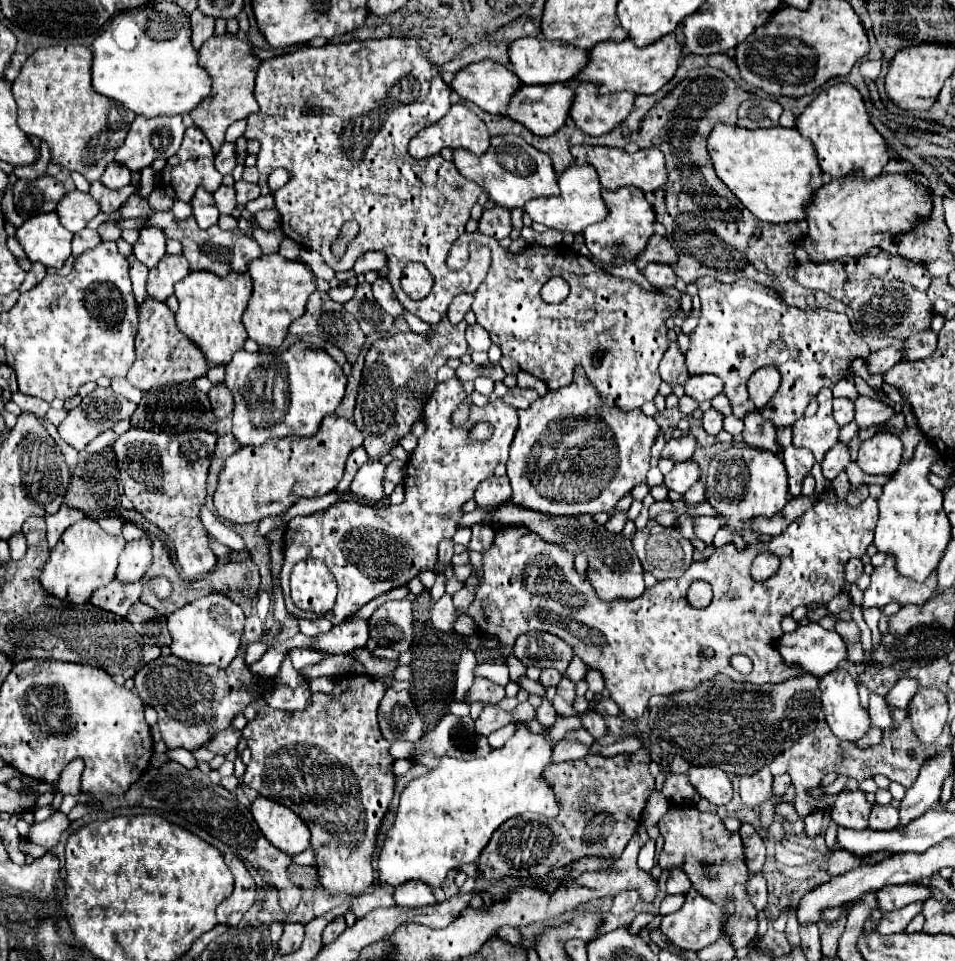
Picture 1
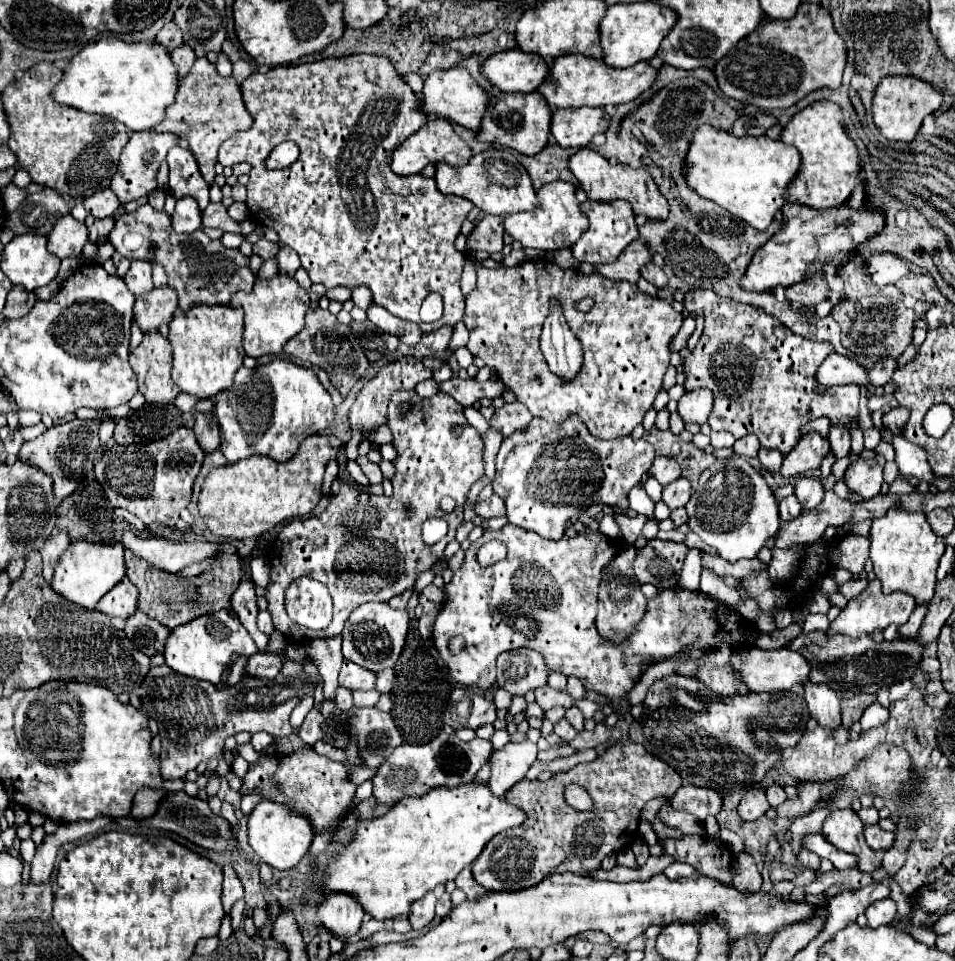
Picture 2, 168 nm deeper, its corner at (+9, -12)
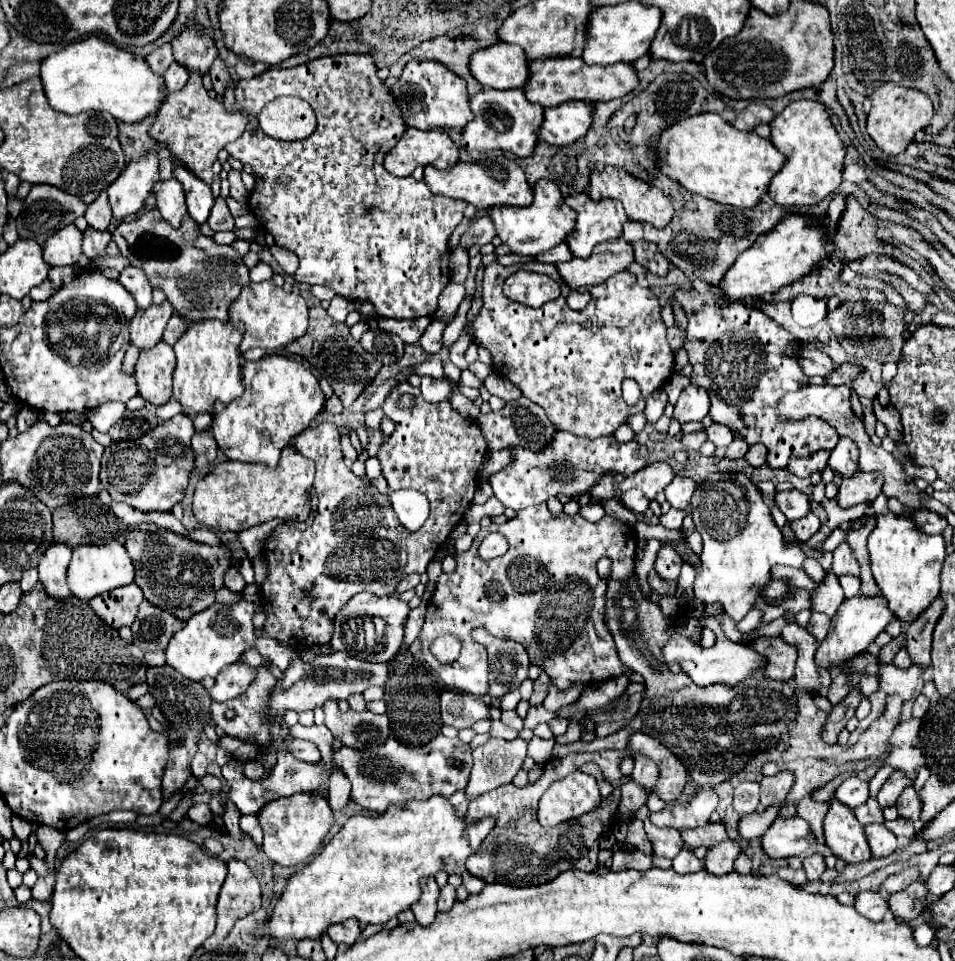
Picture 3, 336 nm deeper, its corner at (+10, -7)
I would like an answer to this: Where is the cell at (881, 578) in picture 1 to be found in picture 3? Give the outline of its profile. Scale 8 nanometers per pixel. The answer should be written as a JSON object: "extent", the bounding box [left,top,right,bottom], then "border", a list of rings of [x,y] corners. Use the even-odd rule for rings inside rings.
{"extent":[815,596,893,668],"border":[[[853,596],[847,598],[837,614],[831,620],[831,628],[829,634],[823,642],[819,642],[819,648],[815,652],[815,660],[819,668],[829,668],[829,666],[841,666],[843,662],[847,662],[851,656],[861,654],[869,648],[869,644],[877,638],[879,632],[885,630],[885,626],[889,624],[889,620],[893,618],[893,612],[889,612],[889,606],[885,604],[885,596]]]}

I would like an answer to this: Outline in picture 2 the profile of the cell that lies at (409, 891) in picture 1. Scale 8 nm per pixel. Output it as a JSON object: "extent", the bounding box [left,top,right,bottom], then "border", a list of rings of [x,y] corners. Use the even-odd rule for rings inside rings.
{"extent":[408,893,436,931],"border":[[[426,893],[426,897],[418,899],[412,907],[410,907],[410,913],[408,913],[408,919],[412,923],[412,929],[420,931],[424,929],[432,919],[434,919],[434,905],[436,905],[436,897],[434,893]]]}

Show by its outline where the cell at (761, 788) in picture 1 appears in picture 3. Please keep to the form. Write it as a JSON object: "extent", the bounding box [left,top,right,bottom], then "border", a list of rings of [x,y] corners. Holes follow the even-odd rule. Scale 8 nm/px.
{"extent":[733,782,759,816],"border":[[[741,782],[735,788],[733,808],[737,810],[739,816],[745,816],[745,814],[755,812],[757,806],[759,806],[759,784],[757,782]]]}

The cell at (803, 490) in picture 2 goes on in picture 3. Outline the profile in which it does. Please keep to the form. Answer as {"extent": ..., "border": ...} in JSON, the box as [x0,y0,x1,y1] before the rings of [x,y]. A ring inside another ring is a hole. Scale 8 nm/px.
{"extent":[775,488,811,520],"border":[[[797,488],[777,494],[775,504],[781,508],[781,512],[787,516],[787,520],[797,520],[811,512],[811,498]]]}

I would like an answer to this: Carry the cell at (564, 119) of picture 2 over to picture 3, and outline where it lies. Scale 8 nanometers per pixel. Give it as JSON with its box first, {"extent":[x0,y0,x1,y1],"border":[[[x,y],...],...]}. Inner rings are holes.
{"extent":[539,102,593,146],"border":[[[565,102],[557,108],[545,108],[545,120],[539,138],[547,144],[567,146],[585,138],[593,124],[593,104]]]}

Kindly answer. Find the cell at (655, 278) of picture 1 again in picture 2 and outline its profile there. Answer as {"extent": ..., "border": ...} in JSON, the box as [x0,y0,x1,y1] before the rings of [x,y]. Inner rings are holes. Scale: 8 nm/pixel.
{"extent":[640,263,668,289],"border":[[[646,263],[646,265],[642,265],[640,275],[642,275],[644,279],[648,279],[648,281],[650,281],[654,287],[658,287],[658,289],[664,289],[666,283],[668,283],[668,277],[666,277],[664,269],[658,267],[658,265],[654,265],[654,263]]]}

